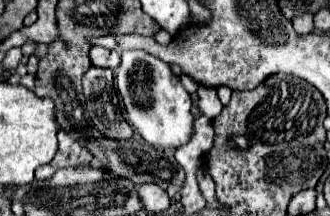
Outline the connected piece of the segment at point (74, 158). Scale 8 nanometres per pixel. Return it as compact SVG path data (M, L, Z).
M60 130L58 132L58 152L56 152L56 156L54 156L54 160L50 164L44 164L42 168L38 168L36 178L46 180L60 168L78 166L78 164L90 162L90 160L92 160L90 152L86 148L82 148L78 142L74 142L70 136L66 136L64 130Z

